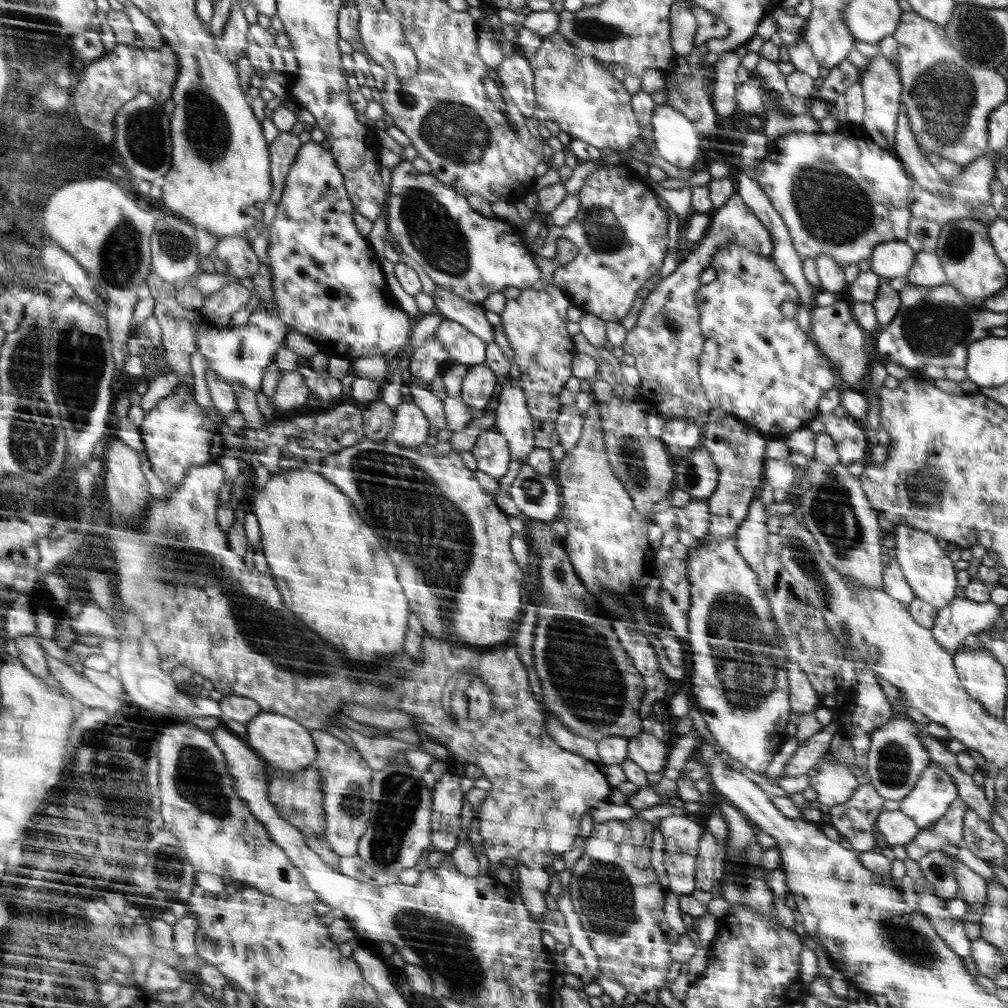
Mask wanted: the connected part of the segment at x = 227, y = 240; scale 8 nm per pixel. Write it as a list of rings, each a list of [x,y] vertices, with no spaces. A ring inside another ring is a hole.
[[[225,237],[217,244],[217,254],[228,267],[232,276],[253,278],[258,273],[258,257],[252,250],[251,243],[242,237]]]

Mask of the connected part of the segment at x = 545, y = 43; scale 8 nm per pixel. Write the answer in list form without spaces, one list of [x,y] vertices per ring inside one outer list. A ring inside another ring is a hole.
[[[555,32],[542,37],[541,45],[529,63],[534,74],[537,106],[548,114],[560,131],[599,150],[626,151],[642,140],[642,129],[632,111],[632,95],[597,58],[580,51]]]

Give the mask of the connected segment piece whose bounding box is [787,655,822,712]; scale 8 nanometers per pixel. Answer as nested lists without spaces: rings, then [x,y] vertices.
[[[787,659],[787,673],[790,675],[790,702],[792,712],[812,712],[821,705],[822,696],[814,690],[807,674],[792,661]]]

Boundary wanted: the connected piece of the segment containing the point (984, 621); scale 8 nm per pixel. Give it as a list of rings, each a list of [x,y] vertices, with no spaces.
[[[956,598],[946,609],[940,609],[934,627],[935,642],[954,655],[957,648],[970,634],[989,629],[1002,617],[1003,608],[994,602],[974,602],[966,598]]]

